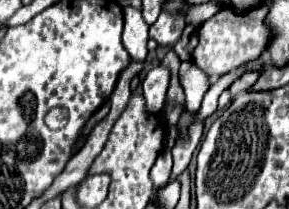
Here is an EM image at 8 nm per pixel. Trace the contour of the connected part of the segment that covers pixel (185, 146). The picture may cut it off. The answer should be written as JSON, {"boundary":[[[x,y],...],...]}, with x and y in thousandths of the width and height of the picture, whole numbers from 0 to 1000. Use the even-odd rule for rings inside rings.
{"boundary":[[[682,584],[682,593],[661,603],[647,670],[626,670],[626,679],[599,708],[599,823],[592,823],[585,861],[578,861],[578,880],[599,871],[599,861],[612,852],[612,833],[626,833],[626,823],[654,794],[661,737],[668,737],[668,718],[675,718],[682,689],[689,689],[696,641],[702,641],[702,584]]]}

